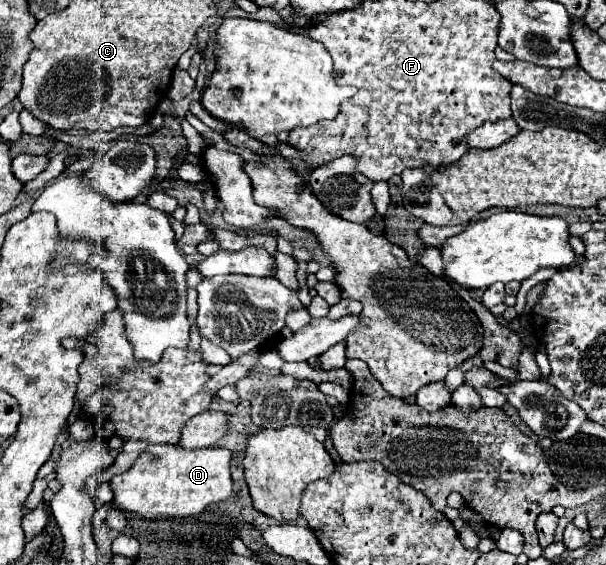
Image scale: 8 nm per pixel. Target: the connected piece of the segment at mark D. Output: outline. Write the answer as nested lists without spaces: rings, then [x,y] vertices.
[[[155,443],[149,445],[125,473],[111,479],[111,489],[115,495],[113,503],[121,509],[135,511],[145,519],[155,519],[159,515],[199,515],[211,503],[227,501],[231,497],[233,479],[229,467],[231,451],[223,447],[185,449],[181,445]]]

